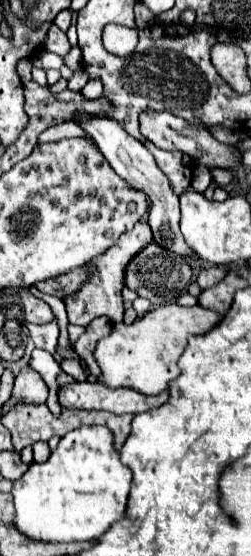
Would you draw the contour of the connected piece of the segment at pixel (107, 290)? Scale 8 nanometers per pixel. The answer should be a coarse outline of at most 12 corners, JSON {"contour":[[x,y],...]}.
{"contour":[[147,221],[135,223],[103,255],[89,279],[63,299],[69,323],[123,321],[127,263],[151,243]]}

